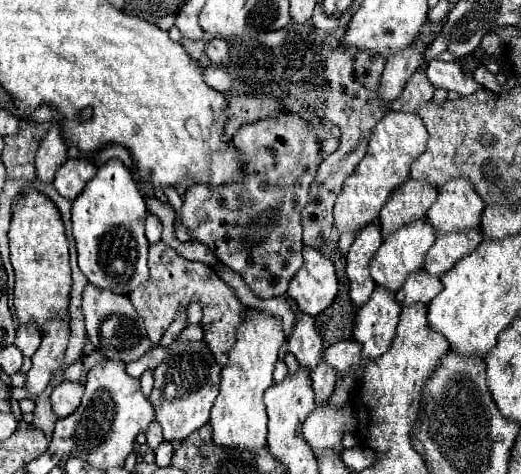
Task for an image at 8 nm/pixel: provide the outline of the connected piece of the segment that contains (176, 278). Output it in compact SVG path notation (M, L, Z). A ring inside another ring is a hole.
M162 240L149 247L149 271L149 279L139 285L133 293L129 293L129 299L139 317L145 321L145 329L153 345L159 343L165 329L177 317L181 307L187 307L189 303L199 303L203 309L203 339L215 355L217 363L225 367L229 361L229 351L235 343L235 333L239 325L245 321L245 313L249 311L249 307L239 303L235 291L227 283L223 283L209 265L199 261L187 261Z

